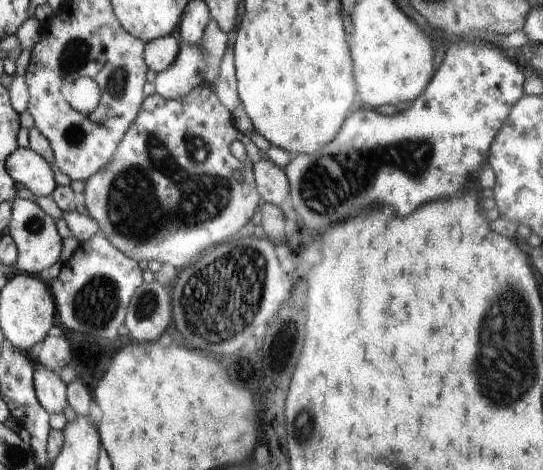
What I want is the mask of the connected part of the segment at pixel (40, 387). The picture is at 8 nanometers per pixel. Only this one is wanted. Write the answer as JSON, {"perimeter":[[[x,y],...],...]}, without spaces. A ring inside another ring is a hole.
{"perimeter":[[[36,366],[33,373],[33,386],[40,405],[49,413],[62,413],[67,402],[67,384],[57,372]]]}

